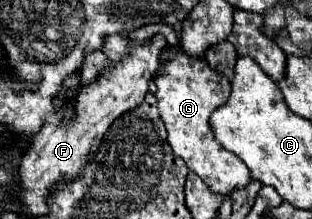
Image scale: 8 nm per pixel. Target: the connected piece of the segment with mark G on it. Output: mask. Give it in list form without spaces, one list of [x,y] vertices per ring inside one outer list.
[[[166,46],[164,50],[168,50],[168,58],[160,60],[154,84],[158,86],[158,112],[162,122],[166,124],[168,144],[172,146],[172,152],[180,156],[186,166],[210,186],[212,192],[230,194],[234,188],[246,186],[250,182],[246,164],[236,154],[230,154],[226,148],[218,146],[208,122],[212,110],[226,102],[230,94],[228,78],[212,70],[206,58],[192,58],[180,46]]]

